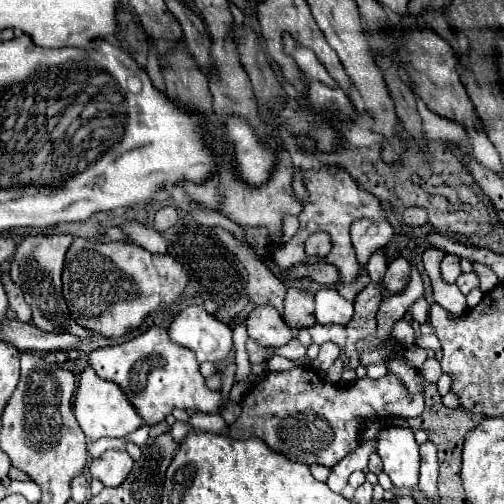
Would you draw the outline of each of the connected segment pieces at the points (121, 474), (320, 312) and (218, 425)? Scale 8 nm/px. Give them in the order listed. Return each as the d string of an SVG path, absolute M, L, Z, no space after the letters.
M110 449L90 463L92 479L100 479L106 487L118 487L130 473L134 461L126 451Z
M320 289L316 293L316 321L320 325L348 325L354 315L354 305L334 289Z
M194 413L190 419L190 425L196 431L212 431L212 433L220 433L226 431L226 423L224 419L216 413L216 415L204 415L204 413Z

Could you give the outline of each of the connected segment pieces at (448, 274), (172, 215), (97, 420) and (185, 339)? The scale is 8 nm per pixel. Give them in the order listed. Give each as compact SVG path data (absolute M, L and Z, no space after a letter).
M446 255L446 257L442 259L442 263L440 263L440 275L442 275L442 279L444 279L446 283L454 283L460 273L462 273L462 271L460 271L460 257L456 257L456 255Z
M162 207L158 213L156 213L156 221L154 221L154 227L158 231L166 231L170 229L172 225L176 225L176 219L178 219L178 211L174 207Z
M86 367L80 375L80 383L76 389L76 399L74 399L74 415L78 419L80 429L88 437L88 441L96 441L102 437L120 439L120 437L126 437L128 433L136 431L142 425L140 415L130 405L128 397L122 393L122 389L112 381L98 379L92 367Z
M198 305L180 311L168 327L168 337L172 343L194 351L198 363L220 363L232 349L232 329Z

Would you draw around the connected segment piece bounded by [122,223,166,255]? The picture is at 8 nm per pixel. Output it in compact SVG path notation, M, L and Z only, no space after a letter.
M126 223L122 225L122 229L128 237L132 237L132 241L136 241L136 245L146 247L150 253L158 253L158 255L166 253L166 241L156 229L144 227L140 223Z

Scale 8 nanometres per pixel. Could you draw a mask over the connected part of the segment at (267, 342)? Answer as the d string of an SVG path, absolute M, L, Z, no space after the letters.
M270 305L256 307L246 319L246 327L248 337L262 347L284 347L292 339L290 327Z

